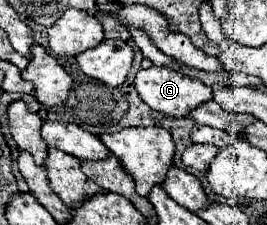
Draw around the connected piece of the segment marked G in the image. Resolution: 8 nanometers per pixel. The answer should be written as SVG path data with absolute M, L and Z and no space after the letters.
M151 66L147 70L139 70L135 76L135 88L147 106L151 106L153 110L171 114L175 118L189 116L189 112L193 108L197 108L199 104L209 102L213 98L211 86L205 86L199 78L191 78L191 76L183 74L181 70L173 70L169 66Z

